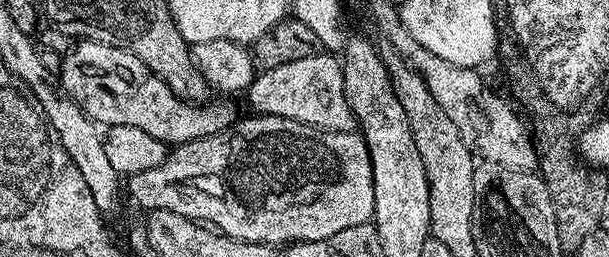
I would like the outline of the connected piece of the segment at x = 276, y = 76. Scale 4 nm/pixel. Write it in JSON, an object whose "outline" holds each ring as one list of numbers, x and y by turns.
{"outline":[[323,52,292,64,280,64,263,69,248,91,250,106,255,115,284,116,321,130,351,132,356,119,346,99,346,82,340,77,342,62,333,53]]}

